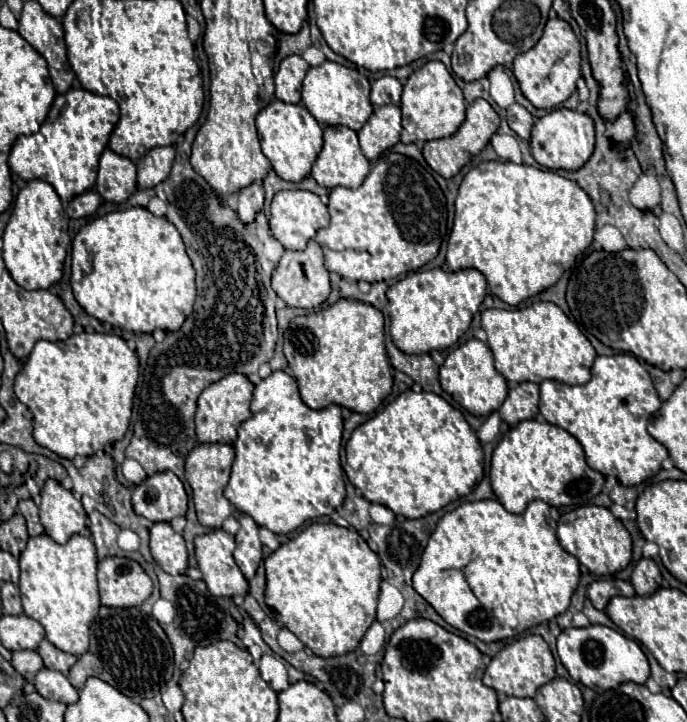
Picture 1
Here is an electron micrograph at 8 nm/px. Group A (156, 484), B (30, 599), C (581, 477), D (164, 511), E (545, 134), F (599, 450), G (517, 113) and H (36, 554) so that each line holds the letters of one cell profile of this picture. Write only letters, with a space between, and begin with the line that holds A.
A D
B H
C
E
F
G

